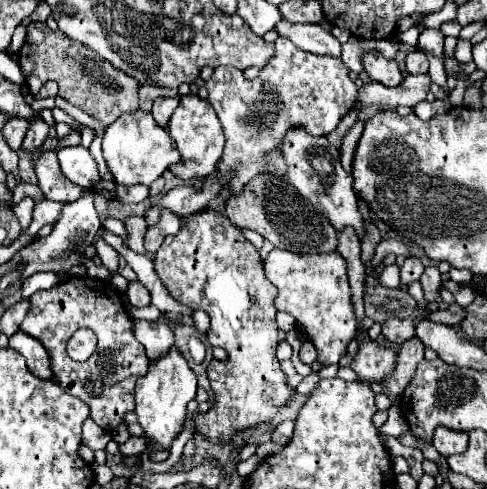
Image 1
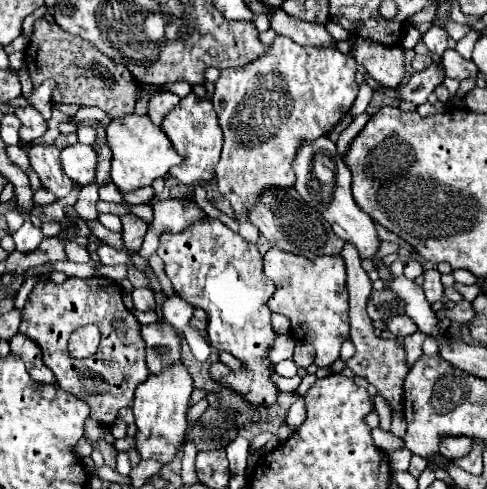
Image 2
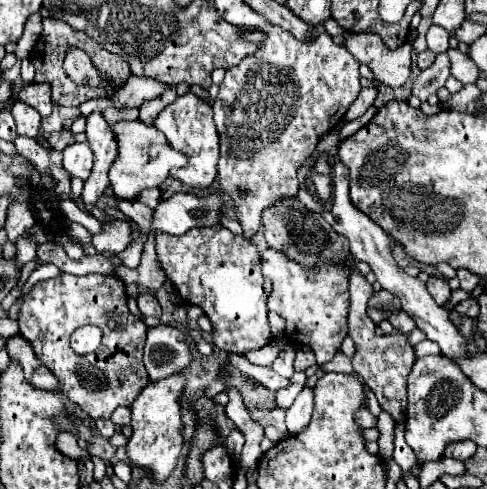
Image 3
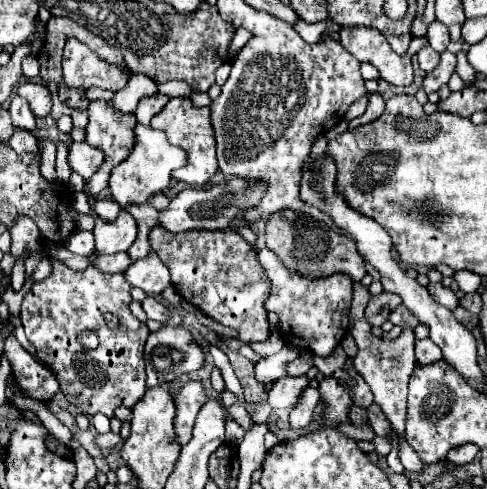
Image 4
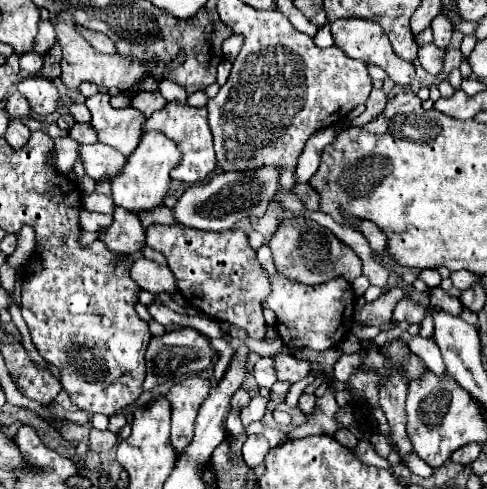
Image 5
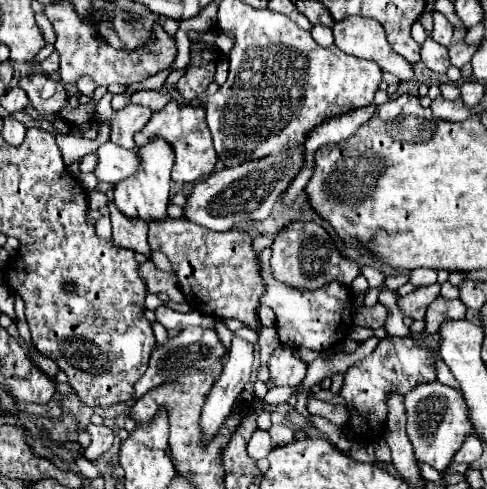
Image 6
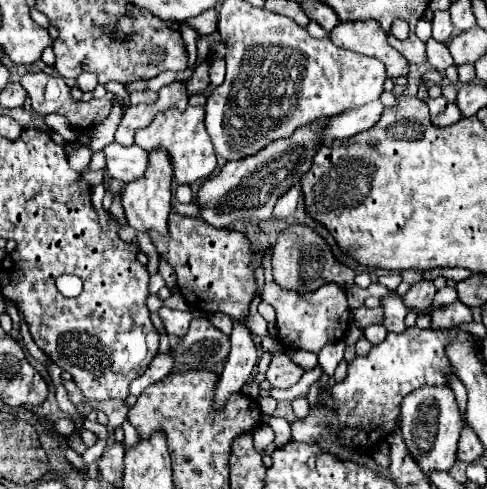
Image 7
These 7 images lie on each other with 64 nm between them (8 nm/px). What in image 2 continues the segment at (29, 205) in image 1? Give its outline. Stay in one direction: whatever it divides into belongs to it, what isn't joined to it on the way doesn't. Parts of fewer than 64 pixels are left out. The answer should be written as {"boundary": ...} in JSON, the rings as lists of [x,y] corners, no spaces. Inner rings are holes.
{"boundary":[[[26,220],[26,224],[16,234],[12,234],[12,238],[16,242],[16,250],[28,254],[28,252],[34,252],[40,246],[44,235],[41,228],[34,226],[30,220]]]}

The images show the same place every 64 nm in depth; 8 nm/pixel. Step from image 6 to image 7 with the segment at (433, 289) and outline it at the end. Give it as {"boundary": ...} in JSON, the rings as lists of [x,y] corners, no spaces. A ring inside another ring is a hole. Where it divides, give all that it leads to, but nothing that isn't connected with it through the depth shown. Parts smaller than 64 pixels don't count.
{"boundary":[[[422,280],[422,282],[412,284],[412,288],[410,288],[410,290],[406,292],[406,296],[404,296],[404,304],[406,304],[408,308],[424,310],[424,308],[428,308],[428,306],[432,304],[434,294],[436,294],[434,284],[432,284],[432,282]]]}

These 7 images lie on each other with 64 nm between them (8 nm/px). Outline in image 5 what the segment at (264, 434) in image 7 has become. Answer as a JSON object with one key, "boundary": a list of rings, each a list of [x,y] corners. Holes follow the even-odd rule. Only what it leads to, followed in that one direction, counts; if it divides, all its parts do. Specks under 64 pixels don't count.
{"boundary":[[[254,434],[246,440],[244,448],[242,448],[242,456],[246,460],[246,464],[250,468],[254,468],[256,464],[262,464],[264,462],[264,456],[268,454],[270,446],[268,446],[268,440],[262,436],[262,434]]]}

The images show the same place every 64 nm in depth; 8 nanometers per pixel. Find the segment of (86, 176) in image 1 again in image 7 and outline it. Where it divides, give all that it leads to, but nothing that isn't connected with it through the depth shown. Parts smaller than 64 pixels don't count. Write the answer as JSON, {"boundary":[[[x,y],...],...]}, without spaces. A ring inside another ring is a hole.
{"boundary":[[[112,142],[104,148],[106,154],[106,168],[112,178],[122,182],[138,180],[146,168],[148,168],[148,152],[144,152],[140,146],[122,146],[118,142]]]}

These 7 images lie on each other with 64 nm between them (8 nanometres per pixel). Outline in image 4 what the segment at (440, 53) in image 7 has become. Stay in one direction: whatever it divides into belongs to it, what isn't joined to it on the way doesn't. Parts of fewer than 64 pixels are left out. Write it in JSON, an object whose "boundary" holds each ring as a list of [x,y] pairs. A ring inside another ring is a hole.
{"boundary":[[[424,46],[416,56],[418,56],[418,64],[424,72],[432,72],[440,62],[440,54],[432,46]]]}

